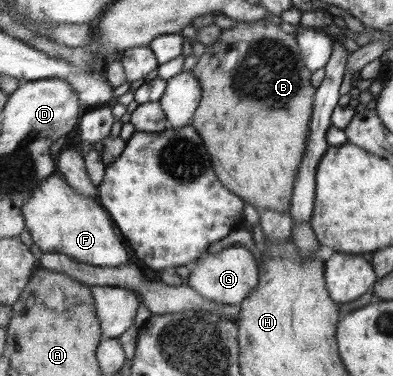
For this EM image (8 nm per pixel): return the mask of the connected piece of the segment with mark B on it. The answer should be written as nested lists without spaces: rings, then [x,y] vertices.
[[[273,17],[257,22],[238,22],[235,28],[222,31],[219,41],[205,49],[191,70],[202,87],[202,98],[190,125],[205,141],[222,183],[245,203],[251,203],[259,213],[264,209],[290,209],[297,169],[310,135],[313,95],[317,88],[310,82],[313,72],[306,67],[299,49],[295,37],[282,31]]]

